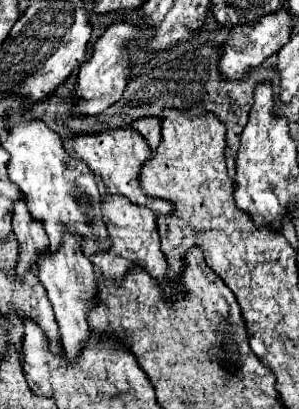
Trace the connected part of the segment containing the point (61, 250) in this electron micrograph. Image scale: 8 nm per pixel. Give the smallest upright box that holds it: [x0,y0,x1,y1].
[38,231,96,359]

